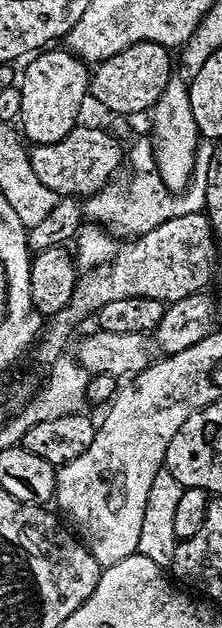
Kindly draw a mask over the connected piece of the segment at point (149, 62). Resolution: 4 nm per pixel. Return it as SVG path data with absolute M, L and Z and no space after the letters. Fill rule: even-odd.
M136 42L123 48L123 52L115 52L115 56L96 63L88 89L92 101L94 98L99 105L106 106L113 116L132 116L135 112L152 111L159 96L163 96L163 88L167 88L175 74L175 62L169 59L169 54L163 44Z

